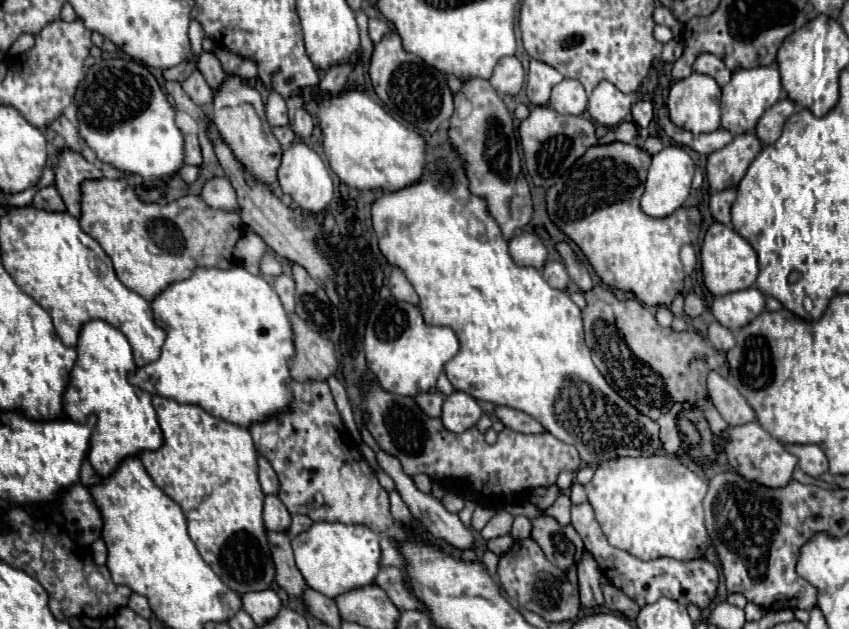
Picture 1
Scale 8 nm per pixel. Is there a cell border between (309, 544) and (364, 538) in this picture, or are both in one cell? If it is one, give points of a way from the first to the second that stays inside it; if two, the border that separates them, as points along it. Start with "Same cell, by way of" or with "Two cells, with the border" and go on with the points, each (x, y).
Same cell, by way of (337, 542)

